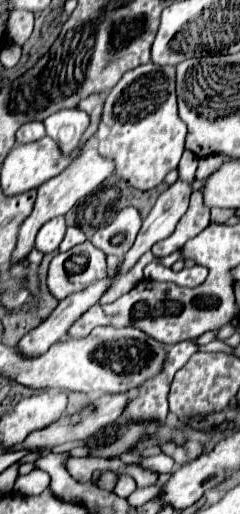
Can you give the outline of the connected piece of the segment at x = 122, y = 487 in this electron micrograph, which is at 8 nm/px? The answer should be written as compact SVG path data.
M121 476L121 478L115 482L113 492L115 492L117 496L121 496L121 498L127 498L135 488L137 488L137 484L135 484L133 478L129 478L129 476Z

